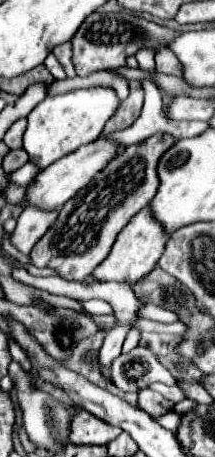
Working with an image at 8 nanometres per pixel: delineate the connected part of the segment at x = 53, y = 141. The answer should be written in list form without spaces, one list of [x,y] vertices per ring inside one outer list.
[[[101,85],[87,87],[87,89],[73,89],[65,95],[45,97],[27,115],[29,125],[23,135],[23,149],[29,153],[29,159],[39,161],[37,165],[43,169],[51,165],[55,159],[97,139],[105,123],[115,115],[117,105],[121,105],[117,93],[111,87],[101,87]]]

